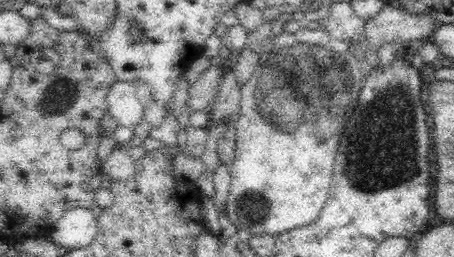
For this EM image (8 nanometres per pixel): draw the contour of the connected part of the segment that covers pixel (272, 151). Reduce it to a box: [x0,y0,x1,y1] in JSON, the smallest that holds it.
[225,24,363,236]

